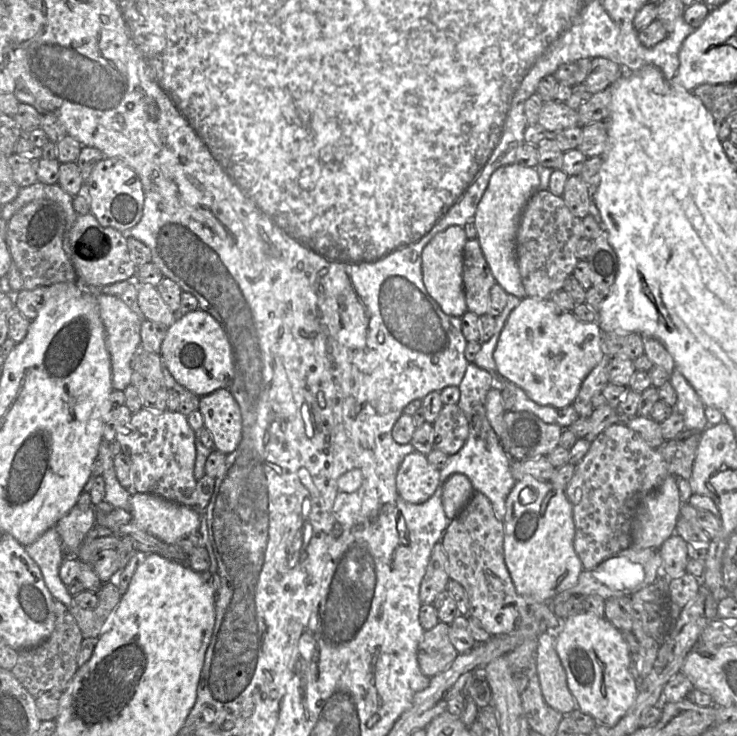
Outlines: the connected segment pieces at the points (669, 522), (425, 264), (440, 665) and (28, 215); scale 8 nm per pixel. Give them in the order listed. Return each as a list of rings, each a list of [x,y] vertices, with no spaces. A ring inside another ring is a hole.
[[[670,475],[640,502],[633,520],[632,546],[659,550],[675,534],[681,504],[676,477]]]
[[[450,226],[437,233],[422,252],[422,276],[428,294],[445,314],[459,318],[467,312],[462,277],[463,251],[467,239],[462,226]]]
[[[439,621],[435,627],[424,632],[417,649],[417,662],[421,672],[431,678],[445,671],[458,654],[449,639],[449,625]]]
[[[50,199],[31,201],[8,220],[6,243],[12,261],[21,274],[22,289],[77,282],[75,267],[63,249],[64,229],[64,210],[60,204]]]

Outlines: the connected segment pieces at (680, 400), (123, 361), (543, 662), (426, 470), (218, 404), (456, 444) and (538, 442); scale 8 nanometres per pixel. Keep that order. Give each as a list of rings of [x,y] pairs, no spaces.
[[[676,367],[671,374],[670,383],[677,394],[674,410],[683,416],[685,428],[703,433],[709,426],[703,401]]]
[[[97,293],[100,317],[105,328],[106,347],[110,355],[112,387],[124,391],[131,384],[132,359],[141,346],[140,327],[142,319],[135,314],[118,296]]]
[[[544,632],[538,637],[537,673],[545,702],[563,715],[577,709],[577,702],[567,685],[565,670],[556,651],[555,633]]]
[[[414,451],[402,461],[396,476],[401,498],[412,504],[422,504],[432,497],[440,483],[440,470],[432,466],[427,456]]]
[[[221,388],[200,397],[199,410],[213,435],[214,449],[225,455],[233,452],[242,438],[242,416],[230,390]]]
[[[458,404],[443,405],[433,427],[434,449],[449,456],[459,452],[469,436],[467,418]]]
[[[506,412],[505,432],[500,439],[511,461],[549,455],[559,444],[563,428],[547,424],[530,412]]]

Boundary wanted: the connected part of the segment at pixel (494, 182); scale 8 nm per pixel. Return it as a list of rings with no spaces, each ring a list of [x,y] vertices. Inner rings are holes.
[[[513,163],[499,167],[491,175],[487,189],[482,196],[473,219],[477,240],[484,257],[496,280],[507,293],[522,299],[526,296],[516,259],[516,234],[522,211],[537,189],[540,178],[535,167]]]

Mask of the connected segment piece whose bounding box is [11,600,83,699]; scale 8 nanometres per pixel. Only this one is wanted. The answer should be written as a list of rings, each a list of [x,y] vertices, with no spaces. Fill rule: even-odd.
[[[54,600],[55,625],[51,635],[39,645],[18,651],[12,674],[35,699],[49,690],[63,691],[73,678],[78,665],[77,657],[83,640],[81,630],[69,609]]]

